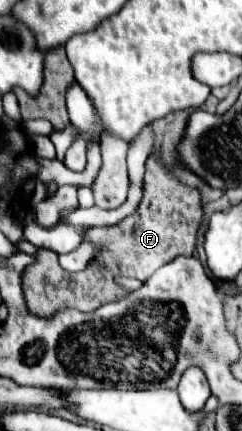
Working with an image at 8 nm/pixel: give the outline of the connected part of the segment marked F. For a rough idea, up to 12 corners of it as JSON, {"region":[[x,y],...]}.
{"region":[[145,164],[137,212],[89,228],[101,258],[77,274],[37,250],[29,310],[93,312],[195,250],[199,192]]}

